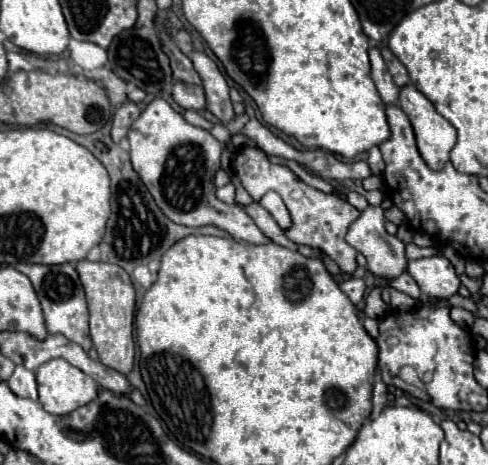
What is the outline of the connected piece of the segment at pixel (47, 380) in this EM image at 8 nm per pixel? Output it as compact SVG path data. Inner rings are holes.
M55 358L39 366L37 386L43 408L59 416L71 414L97 396L95 380L63 358Z

